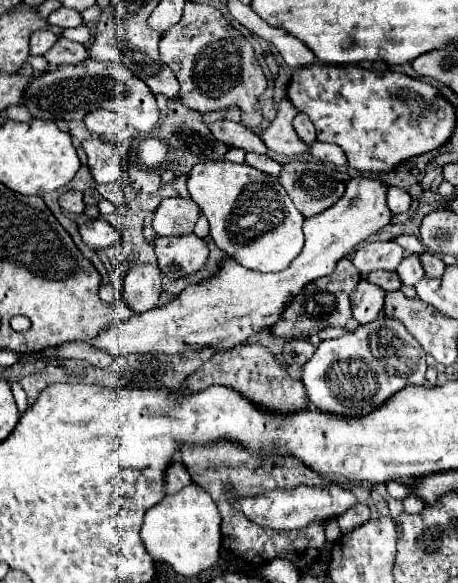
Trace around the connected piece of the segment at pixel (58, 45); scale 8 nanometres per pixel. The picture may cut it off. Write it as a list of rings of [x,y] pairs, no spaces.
[[[59,38],[51,50],[45,52],[45,60],[49,62],[51,68],[61,66],[61,64],[79,64],[83,60],[87,60],[87,48],[83,44],[71,42],[67,38]]]

